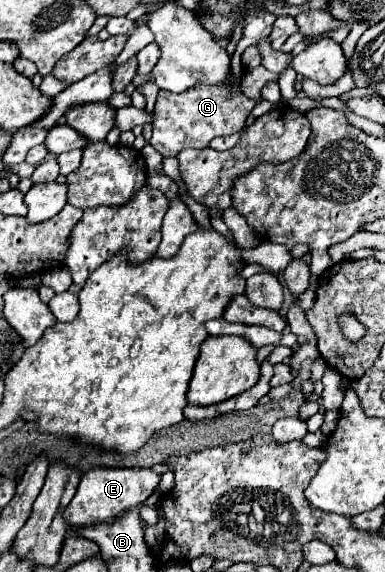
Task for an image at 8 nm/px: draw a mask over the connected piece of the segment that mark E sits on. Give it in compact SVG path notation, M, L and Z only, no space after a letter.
M91 468L81 478L77 494L63 516L69 526L93 526L109 518L117 518L121 512L145 502L159 482L161 476L149 468Z

